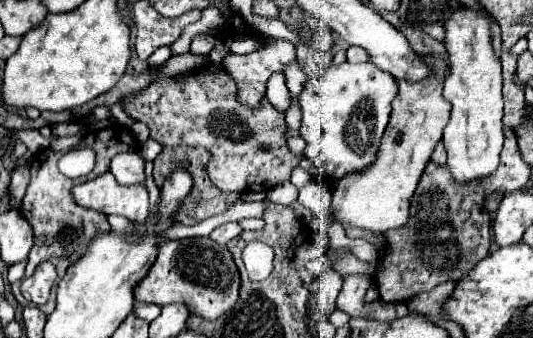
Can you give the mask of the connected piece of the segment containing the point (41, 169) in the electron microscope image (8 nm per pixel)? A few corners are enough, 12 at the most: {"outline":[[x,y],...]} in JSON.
{"outline":[[40,150],[20,212],[36,238],[26,278],[48,260],[62,280],[104,214],[72,200],[64,152]]}

